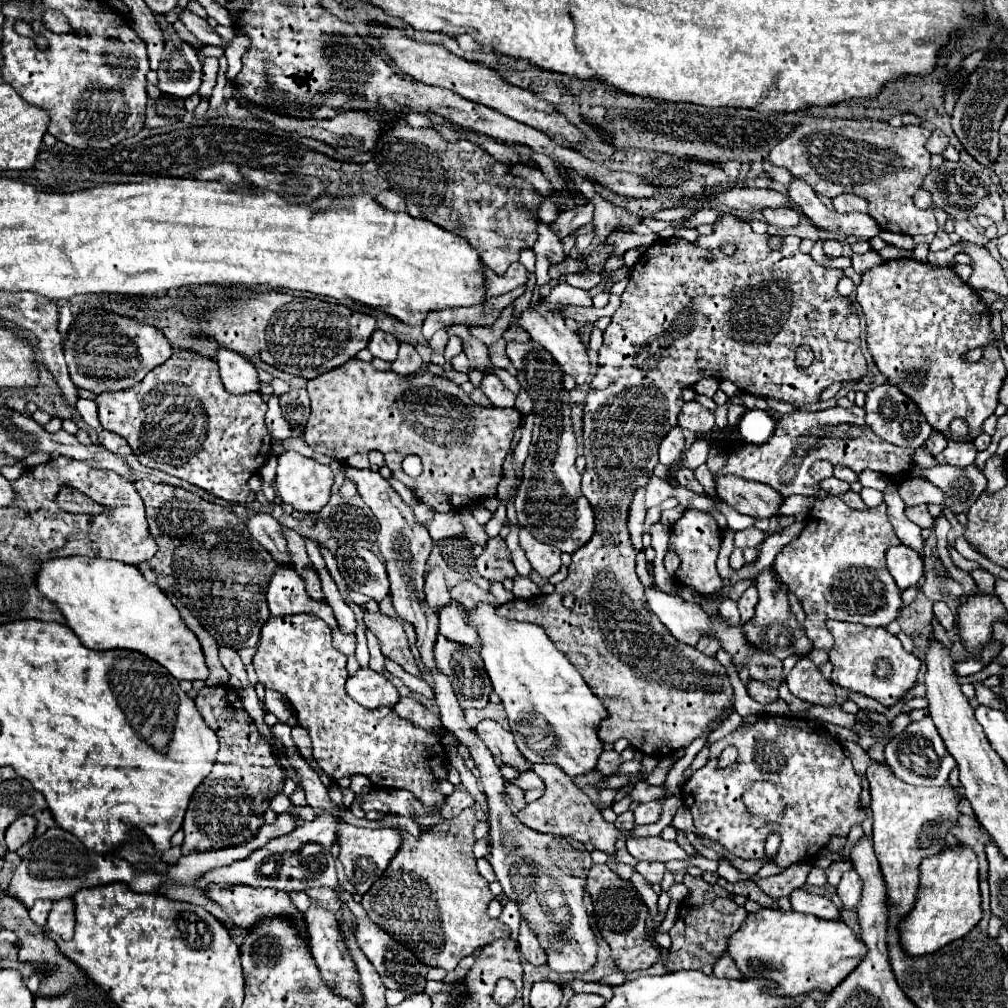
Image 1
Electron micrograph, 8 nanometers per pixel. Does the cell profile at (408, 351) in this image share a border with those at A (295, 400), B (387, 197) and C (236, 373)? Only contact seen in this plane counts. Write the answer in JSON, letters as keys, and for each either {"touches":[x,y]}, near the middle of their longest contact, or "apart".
{"A":"apart","B":"apart","C":"apart"}

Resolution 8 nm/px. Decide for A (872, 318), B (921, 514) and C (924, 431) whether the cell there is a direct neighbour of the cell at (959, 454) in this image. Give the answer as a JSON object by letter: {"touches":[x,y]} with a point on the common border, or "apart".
{"A":{"touches":[960,440]},"B":"apart","C":"apart"}

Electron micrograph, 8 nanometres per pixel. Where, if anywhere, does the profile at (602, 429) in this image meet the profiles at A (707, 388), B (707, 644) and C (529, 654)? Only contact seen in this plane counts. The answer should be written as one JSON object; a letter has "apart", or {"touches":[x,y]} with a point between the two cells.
{"A":{"touches":[706,377]},"B":{"touches":[702,653]},"C":{"touches":[568,660]}}

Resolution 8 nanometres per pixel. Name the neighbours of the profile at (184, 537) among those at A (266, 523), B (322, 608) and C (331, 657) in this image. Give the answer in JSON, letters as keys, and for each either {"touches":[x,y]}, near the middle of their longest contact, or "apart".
{"A":{"touches":[260,543]},"B":{"touches":[265,591]},"C":{"touches":[260,630]}}

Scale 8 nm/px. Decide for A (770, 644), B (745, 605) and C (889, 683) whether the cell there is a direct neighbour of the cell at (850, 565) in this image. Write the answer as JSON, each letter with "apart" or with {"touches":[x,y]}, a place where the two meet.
{"A":{"touches":[809,636]},"B":"apart","C":{"touches":[848,622]}}

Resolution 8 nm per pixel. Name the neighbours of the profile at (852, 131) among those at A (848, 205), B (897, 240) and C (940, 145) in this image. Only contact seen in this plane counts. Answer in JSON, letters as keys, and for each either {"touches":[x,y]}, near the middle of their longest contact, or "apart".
{"A":{"touches":[857,195]},"B":{"touches":[896,232]},"C":{"touches":[927,141]}}

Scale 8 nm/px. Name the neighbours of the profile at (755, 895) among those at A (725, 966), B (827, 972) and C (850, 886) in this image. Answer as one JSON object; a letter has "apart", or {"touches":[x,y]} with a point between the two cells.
{"A":"apart","B":{"touches":[770,908]},"C":"apart"}

